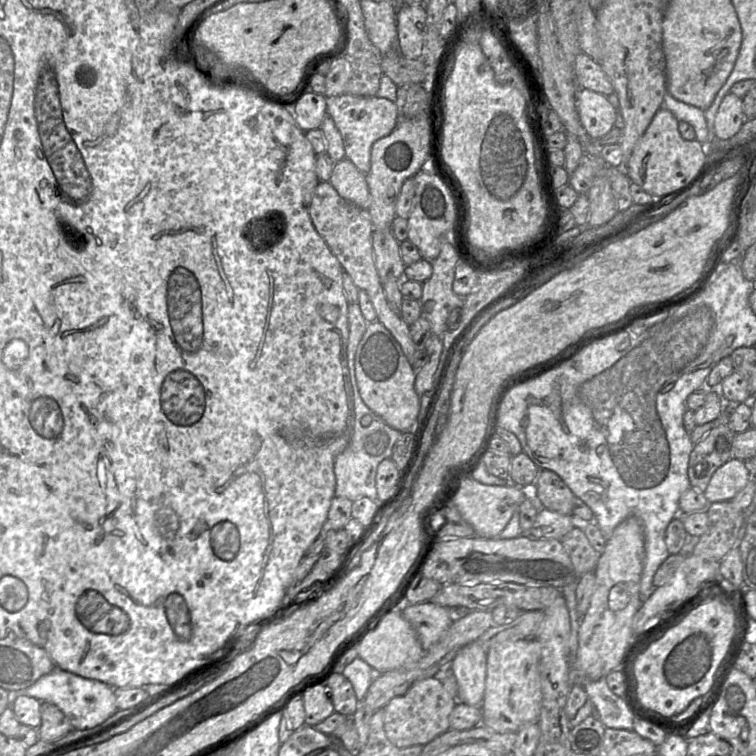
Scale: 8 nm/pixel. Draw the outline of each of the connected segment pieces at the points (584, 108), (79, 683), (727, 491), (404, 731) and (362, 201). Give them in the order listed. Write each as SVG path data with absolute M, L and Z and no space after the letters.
M579 88L577 109L580 122L591 139L603 137L615 126L615 109L603 94Z
M57 667L28 688L9 691L8 706L10 707L22 695L56 705L69 719L75 730L92 729L99 726L118 710L114 688L100 681L86 679Z
M731 458L713 473L703 494L708 503L731 501L750 479L746 462Z
M436 677L416 681L404 695L392 698L383 707L385 734L398 748L424 746L450 729L449 715L457 701Z
M344 158L335 164L329 183L345 200L363 209L370 208L371 195L366 174L351 160Z

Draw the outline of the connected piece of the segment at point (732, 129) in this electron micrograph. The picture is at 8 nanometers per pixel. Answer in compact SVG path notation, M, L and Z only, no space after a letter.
M728 93L722 100L714 121L714 134L719 140L732 138L745 122L742 98Z

